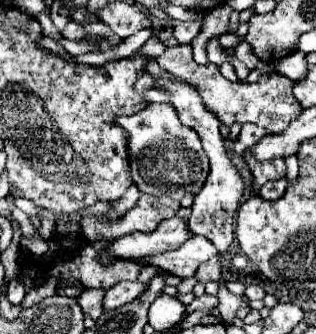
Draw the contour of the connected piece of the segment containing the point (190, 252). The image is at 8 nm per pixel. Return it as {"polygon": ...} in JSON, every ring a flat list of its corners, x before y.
{"polygon":[[195,236,177,250,163,252,163,254,151,254,151,256,143,256,143,258,129,258,129,260,139,262,143,266,157,266,179,278,189,278,197,272,197,268,203,262,207,262,215,254,219,254,219,252,207,238]]}

